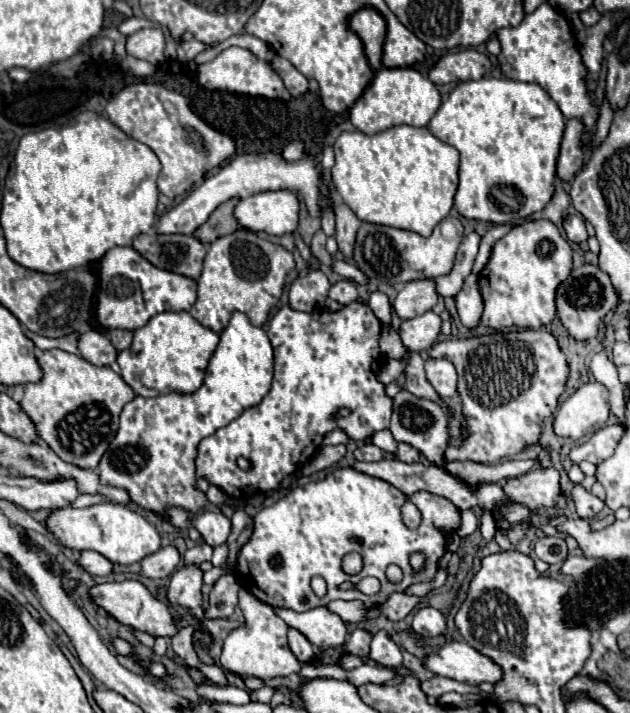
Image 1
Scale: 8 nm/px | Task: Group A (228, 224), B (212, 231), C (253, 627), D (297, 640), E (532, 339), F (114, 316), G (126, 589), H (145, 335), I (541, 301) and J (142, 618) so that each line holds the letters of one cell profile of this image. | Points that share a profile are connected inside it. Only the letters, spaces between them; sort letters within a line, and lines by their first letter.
A B
C
D
E
F
G J
H
I

